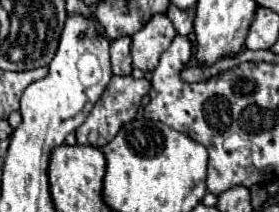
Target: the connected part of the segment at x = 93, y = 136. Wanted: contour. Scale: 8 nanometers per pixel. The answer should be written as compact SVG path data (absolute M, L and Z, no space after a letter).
M113 75L103 97L95 103L89 117L77 129L77 133L75 133L77 143L79 145L93 145L99 149L105 147L119 133L123 123L129 123L137 115L137 111L141 107L141 99L143 99L143 95L149 93L149 89L151 89L151 81L147 81L147 79L133 79L129 75L121 75L121 77Z

